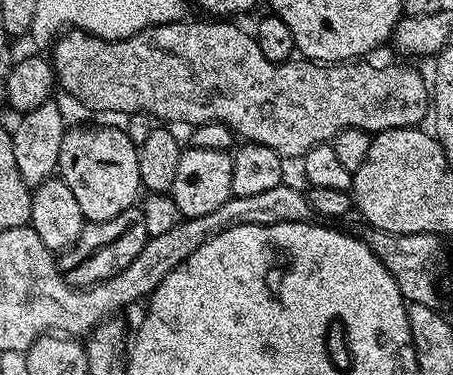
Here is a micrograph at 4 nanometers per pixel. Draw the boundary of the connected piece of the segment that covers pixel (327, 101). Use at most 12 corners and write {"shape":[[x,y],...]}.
{"shape":[[233,21],[70,29],[56,82],[93,111],[222,123],[303,157],[424,124],[413,67],[272,63]]}

